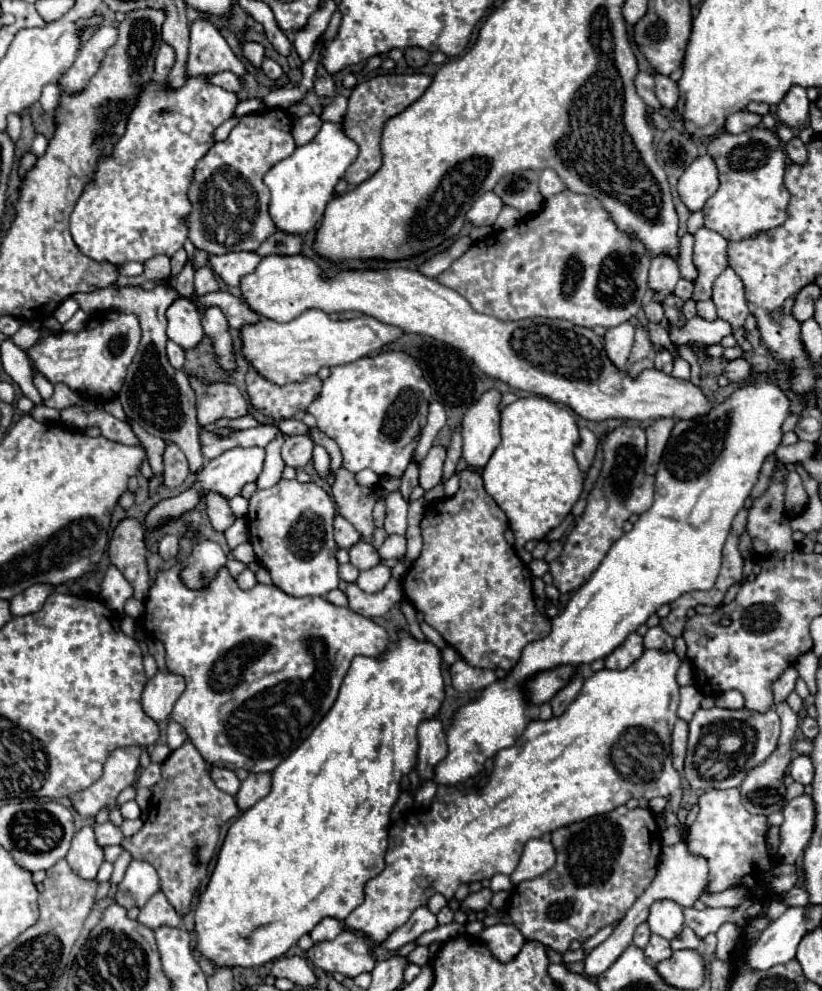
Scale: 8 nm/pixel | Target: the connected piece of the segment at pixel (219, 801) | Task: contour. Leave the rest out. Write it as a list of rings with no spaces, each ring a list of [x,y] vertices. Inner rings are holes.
[[[190,740],[174,750],[162,764],[162,780],[156,788],[156,802],[150,808],[148,820],[138,834],[122,842],[122,848],[128,850],[132,858],[146,860],[156,868],[168,902],[176,908],[176,912],[186,914],[194,892],[206,878],[208,864],[218,846],[220,826],[238,814],[238,806],[234,796],[214,786],[208,776],[206,760]],[[162,784],[166,790],[160,790]]]

